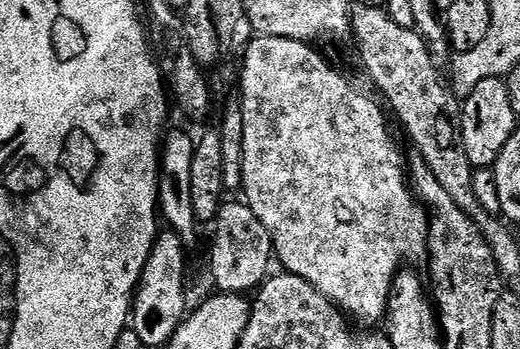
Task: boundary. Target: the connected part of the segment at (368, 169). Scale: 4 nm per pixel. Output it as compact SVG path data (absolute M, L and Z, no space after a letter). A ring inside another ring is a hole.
M257 35L256 37L253 37L253 40L249 43L249 48L245 51L245 64L242 65L241 71L239 67L239 87L241 83L239 98L241 100L241 108L243 109L243 161L241 162L241 186L243 188L243 199L255 213L255 217L259 217L259 221L263 221L263 225L267 229L267 233L273 242L273 253L276 262L278 264L281 262L282 265L285 266L282 268L284 268L288 274L303 277L319 293L323 293L323 297L330 299L330 301L333 302L333 306L336 307L338 311L348 316L350 320L358 319L361 323L380 324L385 318L385 307L389 303L389 290L391 289L393 280L396 279L399 274L399 268L397 268L397 266L399 266L404 259L417 259L420 255L424 256L426 254L427 240L429 237L429 212L425 210L421 200L413 194L413 189L407 174L407 159L404 154L401 156L401 151L397 148L397 143L393 140L392 133L389 132L389 123L385 120L385 115L387 116L386 108L382 106L380 102L377 104L375 100L368 99L363 92L356 91L356 89L349 84L348 77L340 75L340 73L337 72L336 69L333 68L332 65L316 51L317 49L318 48L316 46L308 43L300 43L294 39L288 39L287 37L267 37L266 35Z

